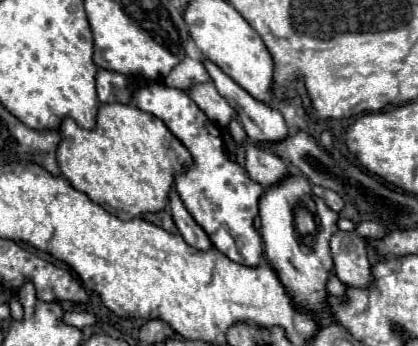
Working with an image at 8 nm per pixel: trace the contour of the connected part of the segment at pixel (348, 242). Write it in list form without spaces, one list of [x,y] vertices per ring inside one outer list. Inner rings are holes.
[[[335,232],[331,252],[337,278],[349,288],[369,288],[373,282],[365,240],[355,232]]]

